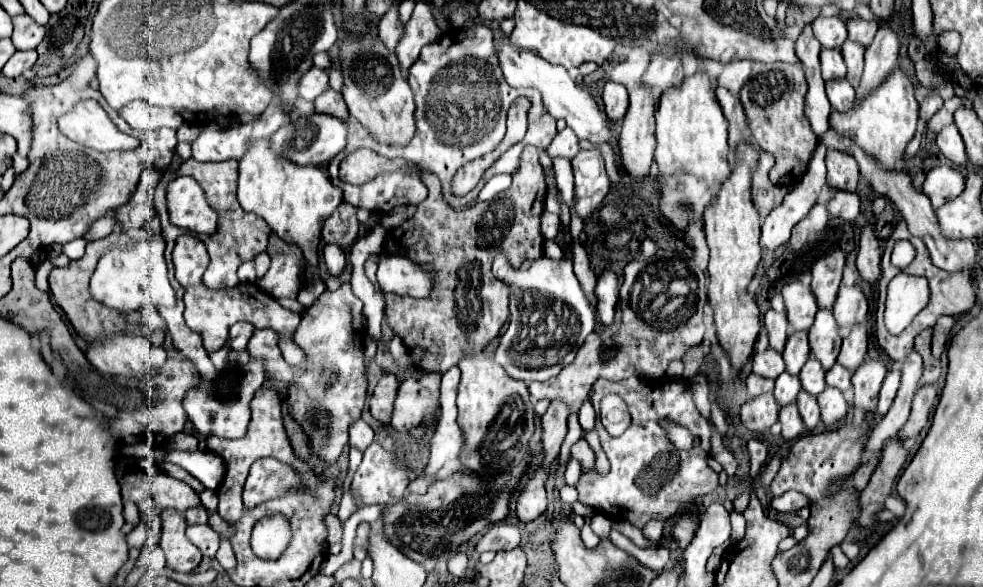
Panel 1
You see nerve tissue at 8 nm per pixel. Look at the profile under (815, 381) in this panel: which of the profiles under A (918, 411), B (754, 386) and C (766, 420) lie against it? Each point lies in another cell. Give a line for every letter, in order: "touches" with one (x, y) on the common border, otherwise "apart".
A: apart
B: apart
C: apart

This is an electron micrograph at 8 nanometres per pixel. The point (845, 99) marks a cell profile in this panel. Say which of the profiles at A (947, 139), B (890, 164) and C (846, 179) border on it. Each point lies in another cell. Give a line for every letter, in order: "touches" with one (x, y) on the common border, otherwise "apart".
A: apart
B: touches (842, 112)
C: apart

